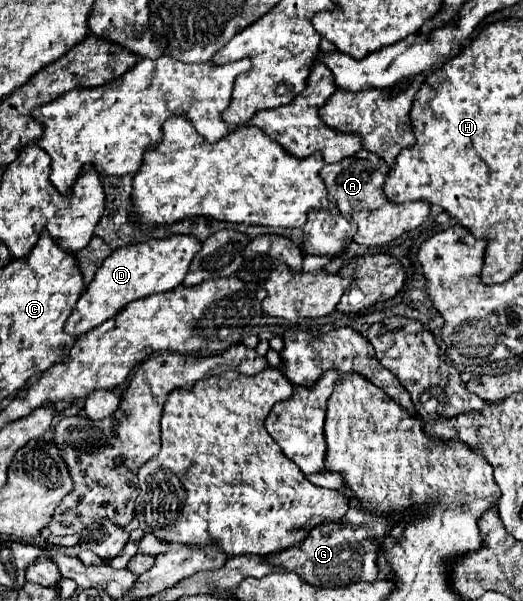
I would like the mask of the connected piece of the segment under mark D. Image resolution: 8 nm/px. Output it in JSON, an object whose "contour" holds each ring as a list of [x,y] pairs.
{"contour":[[[169,236],[165,240],[149,240],[145,244],[135,244],[115,250],[109,258],[105,258],[93,282],[77,300],[75,310],[65,322],[67,334],[77,338],[93,330],[95,326],[101,326],[105,320],[117,316],[119,310],[123,310],[129,302],[177,288],[187,274],[187,266],[191,258],[199,252],[199,246],[201,242],[195,240],[193,236]]]}

